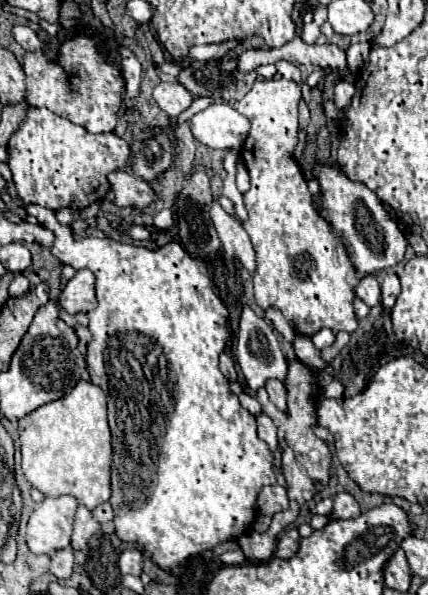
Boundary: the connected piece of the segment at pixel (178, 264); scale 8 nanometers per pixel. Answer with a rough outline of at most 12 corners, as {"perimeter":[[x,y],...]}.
{"perimeter":[[55,234],[97,278],[115,534],[163,570],[275,484],[207,266]]}

